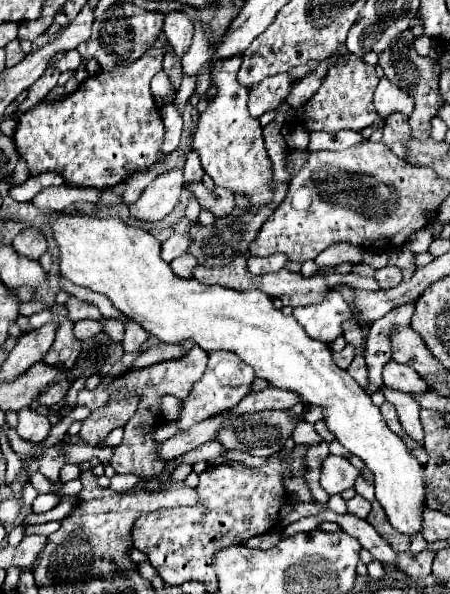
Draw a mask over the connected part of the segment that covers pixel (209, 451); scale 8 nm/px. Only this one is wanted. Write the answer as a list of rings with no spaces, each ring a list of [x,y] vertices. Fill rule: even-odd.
[[[209,441],[209,443],[199,445],[197,449],[191,449],[191,451],[189,451],[189,453],[185,453],[185,455],[177,457],[175,461],[171,461],[171,469],[179,467],[181,463],[197,463],[197,461],[207,461],[207,459],[211,459],[211,457],[219,457],[219,455],[223,455],[225,451],[227,451],[227,449],[225,449],[225,447],[221,447],[219,443]]]

